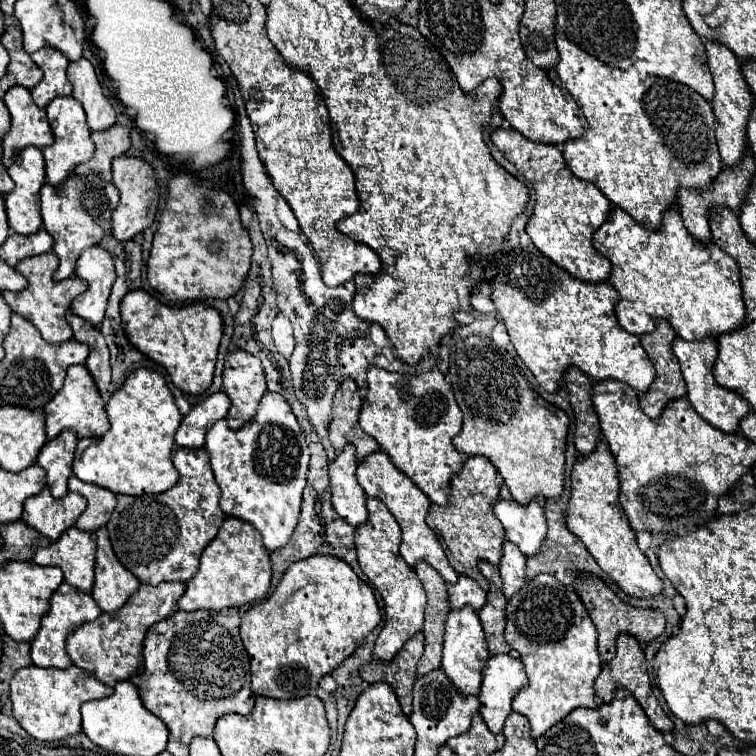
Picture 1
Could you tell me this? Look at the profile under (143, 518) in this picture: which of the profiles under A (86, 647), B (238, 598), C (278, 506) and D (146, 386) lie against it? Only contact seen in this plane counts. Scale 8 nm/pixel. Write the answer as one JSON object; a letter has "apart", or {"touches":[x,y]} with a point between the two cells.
{"A":{"touches":[163,581]},"B":{"touches":[205,548]},"C":{"touches":[215,481]},"D":{"touches":[164,490]}}

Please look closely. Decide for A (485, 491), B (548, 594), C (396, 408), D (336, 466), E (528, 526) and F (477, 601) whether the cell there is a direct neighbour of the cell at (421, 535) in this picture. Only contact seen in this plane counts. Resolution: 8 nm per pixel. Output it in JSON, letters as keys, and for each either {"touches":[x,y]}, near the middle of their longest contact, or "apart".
{"A":{"touches":[440,540]},"B":"apart","C":{"touches":[406,475]},"D":{"touches":[358,482]},"E":"apart","F":{"touches":[454,580]}}

